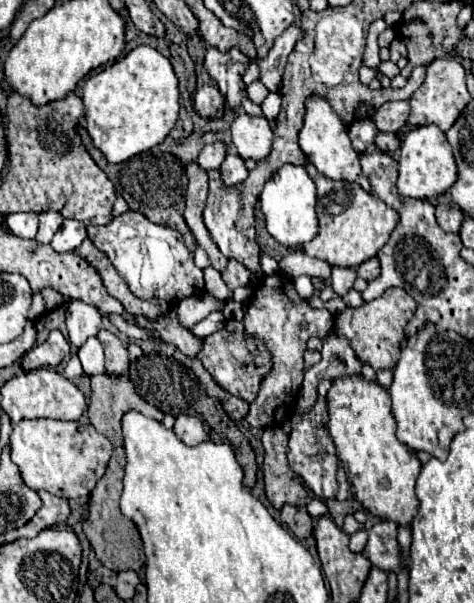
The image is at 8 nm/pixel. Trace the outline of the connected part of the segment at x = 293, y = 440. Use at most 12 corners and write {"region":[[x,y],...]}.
{"region":[[326,392],[292,416],[288,464],[322,500],[336,496],[338,458],[328,436]]}

